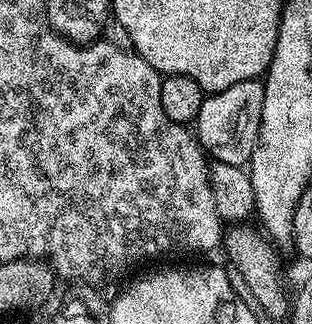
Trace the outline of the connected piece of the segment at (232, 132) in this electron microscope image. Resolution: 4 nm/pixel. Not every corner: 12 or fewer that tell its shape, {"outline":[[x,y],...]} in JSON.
{"outline":[[263,81],[209,93],[194,133],[215,161],[247,167]]}

